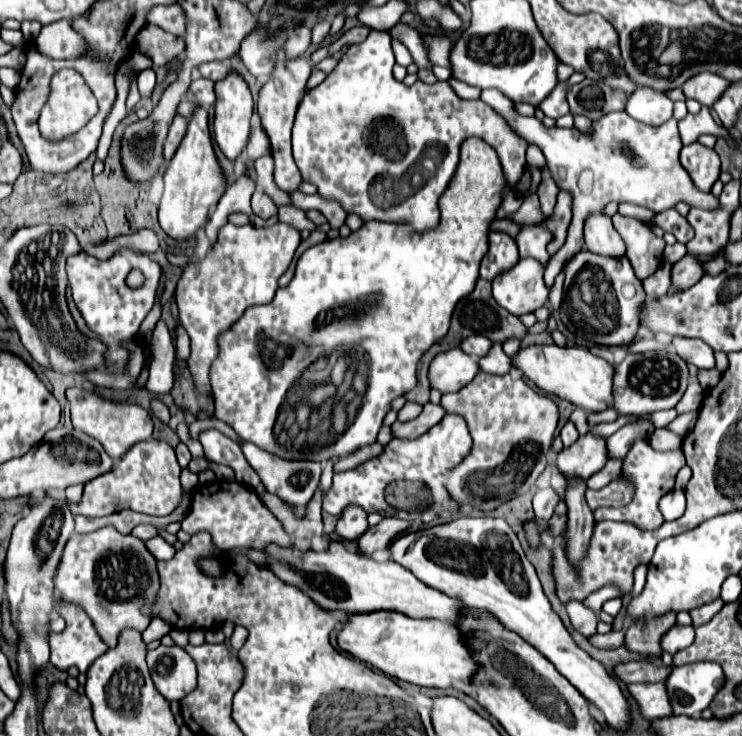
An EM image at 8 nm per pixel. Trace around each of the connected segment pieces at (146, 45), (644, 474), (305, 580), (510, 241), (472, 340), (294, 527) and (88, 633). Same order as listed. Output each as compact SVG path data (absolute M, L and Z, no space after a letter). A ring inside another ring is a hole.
M147 25L137 35L137 49L149 55L153 59L153 65L167 65L185 51L185 41L161 31L161 27Z
M637 441L631 447L631 451L625 457L625 461L623 461L623 473L635 481L637 497L624 508L598 508L593 513L595 521L626 520L644 531L657 529L663 523L662 514L658 509L659 500L673 489L675 477L677 477L677 473L679 473L679 469L683 465L685 465L685 455L683 455L681 449L667 451L667 453L657 453L657 451L653 451L649 447L647 441Z
M331 539L325 551L305 551L301 555L295 553L293 547L277 547L275 543L271 543L269 547L265 547L265 555L267 555L267 563L265 567L273 571L273 575L277 575L277 579L305 591L305 595L309 595L309 599L313 599L319 607L325 607L329 611L335 609L347 609L351 613L371 613L371 611L401 611L409 617L435 617L441 619L445 623L457 623L459 621L459 609L463 607L463 603L459 599L447 597L441 591L435 591L433 587L421 583L411 571L407 571L405 567L401 567L395 561L375 561L367 555L361 555L357 551L349 551L343 541Z
M491 231L489 251L481 261L481 277L491 281L499 273L511 269L517 261L519 261L519 251L515 239L503 231Z
M471 335L469 339L465 339L465 341L461 343L461 349L463 349L467 355L483 357L483 355L487 355L487 351L491 349L491 341L485 339L483 335Z
M317 489L313 499L309 501L309 507L305 507L305 515L301 519L297 519L293 515L293 507L285 507L285 503L281 503L281 499L277 499L277 495L265 493L261 497L261 501L281 519L285 531L293 537L295 547L305 551L305 549L311 549L311 537L323 535L321 497L323 497L323 493L321 493L321 489Z
M55 599L55 607L53 607L55 613L59 613L63 619L65 619L65 629L57 635L51 635L51 663L61 669L61 671L67 671L69 667L79 667L81 673L85 673L89 669L89 665L101 657L109 647L107 643L97 635L97 629L93 627L93 621L89 619L89 615L79 607L79 605L73 605L73 603L67 603L63 599Z

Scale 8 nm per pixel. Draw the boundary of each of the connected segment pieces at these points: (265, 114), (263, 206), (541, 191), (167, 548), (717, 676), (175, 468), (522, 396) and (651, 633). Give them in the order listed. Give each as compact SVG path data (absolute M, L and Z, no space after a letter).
M279 53L277 61L275 61L275 71L271 73L269 81L259 91L257 111L259 111L263 129L271 141L271 155L275 159L275 183L283 191L295 191L299 187L299 183L303 181L299 175L299 169L293 161L291 130L297 105L299 105L301 97L305 95L305 83L309 79L309 75L311 75L311 63L307 59L303 59L303 57L287 59L285 53Z
M257 189L257 191L253 193L253 197L251 197L251 207L253 207L253 213L259 215L259 217L263 217L263 219L269 219L269 217L277 215L277 205L275 205L261 189Z
M545 173L545 175L543 175L543 181L541 181L539 189L537 189L537 195L539 195L539 209L541 209L541 213L545 213L545 215L553 213L557 193L559 193L557 185L555 185L553 179Z
M153 537L153 539L149 539L149 541L145 541L145 545L149 547L149 551L151 551L151 555L155 555L155 559L159 559L159 561L165 561L165 559L171 559L173 555L175 555L175 549L173 549L173 545L169 545L163 537Z
M711 661L673 667L665 685L675 715L699 717L723 685L723 669Z
M147 439L133 445L109 473L89 481L85 485L85 495L81 503L79 505L69 503L69 507L75 515L87 517L103 517L123 509L133 509L147 515L169 515L181 505L183 499L179 473L181 467L177 463L175 449L165 441Z
M479 373L473 383L467 383L461 391L443 395L439 405L445 413L461 415L473 437L469 455L453 467L453 471L445 471L445 489L455 503L461 503L463 513L487 513L511 497L527 493L547 467L547 453L551 449L559 411L549 397L535 391L521 377L511 373Z
M665 613L661 617L647 619L647 621L635 621L625 629L623 647L645 659L659 659L663 653L661 637L673 625L675 625L675 613L673 615Z

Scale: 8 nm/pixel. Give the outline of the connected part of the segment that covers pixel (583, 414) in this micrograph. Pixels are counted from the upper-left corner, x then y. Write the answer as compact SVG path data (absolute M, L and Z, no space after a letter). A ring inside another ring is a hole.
M575 409L569 419L575 423L575 427L577 427L577 431L579 431L581 435L585 435L585 433L589 431L589 425L587 425L587 411L585 411L585 409Z

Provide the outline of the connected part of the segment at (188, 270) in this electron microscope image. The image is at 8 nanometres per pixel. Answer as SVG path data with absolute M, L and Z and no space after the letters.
M227 223L221 227L217 243L209 249L207 257L185 267L177 283L175 301L179 309L179 323L191 337L189 371L201 393L211 389L209 367L217 357L217 335L229 329L247 307L269 303L273 299L277 281L289 267L299 241L299 231L285 223L275 223L267 229L253 225L237 227Z

